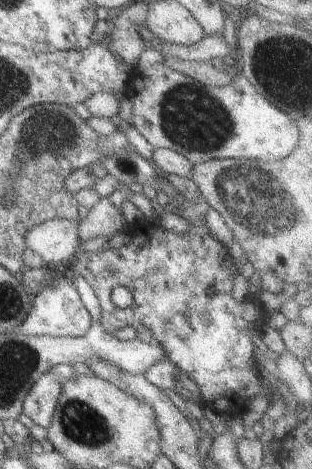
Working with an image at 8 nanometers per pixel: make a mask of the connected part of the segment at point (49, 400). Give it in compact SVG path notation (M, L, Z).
M67 363L56 364L48 368L26 392L22 402L22 413L28 417L34 425L46 429L50 425L58 394L62 390L62 382L68 378L76 378L78 374Z

